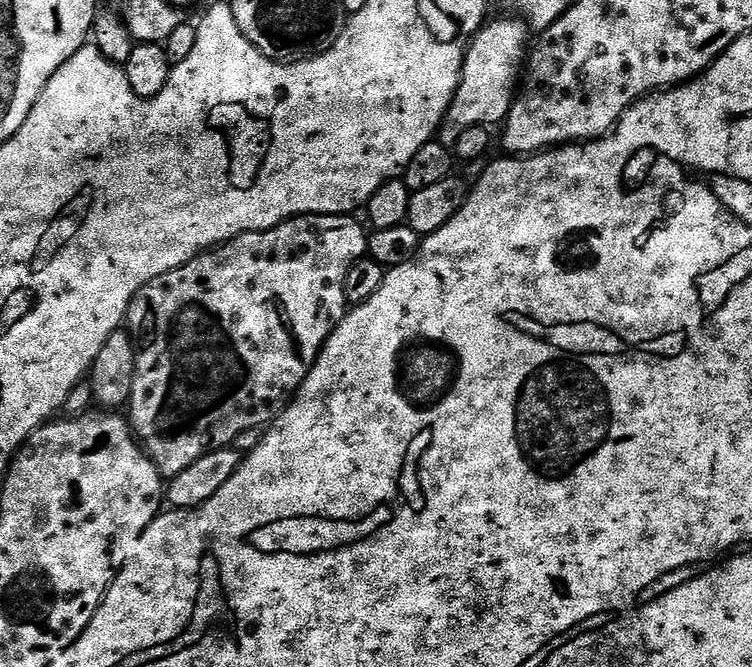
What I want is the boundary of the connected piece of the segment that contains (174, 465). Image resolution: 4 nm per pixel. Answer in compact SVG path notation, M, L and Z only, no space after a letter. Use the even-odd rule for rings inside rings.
M352 214L293 216L290 220L275 224L273 228L261 232L247 232L234 237L233 240L227 240L224 244L218 244L215 248L209 248L190 262L154 278L149 284L142 286L142 290L138 290L126 317L127 331L136 342L136 369L130 401L130 409L132 408L130 423L140 447L156 464L161 477L171 478L182 474L182 470L198 462L202 454L210 454L210 450L235 445L238 434L242 434L242 430L264 428L288 407L290 401L300 391L302 382L306 382L322 346L348 313L350 305L344 289L346 274L350 274L350 266L354 266L354 262L368 255L369 233L364 232L365 225L363 223L360 225L356 218Z

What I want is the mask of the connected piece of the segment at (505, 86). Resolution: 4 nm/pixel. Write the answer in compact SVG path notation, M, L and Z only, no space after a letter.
M492 18L481 24L468 44L460 85L446 113L447 126L441 127L438 133L439 143L455 145L458 134L470 126L500 126L508 119L508 111L512 109L518 95L522 69L530 52L530 29L520 18L496 19Z

